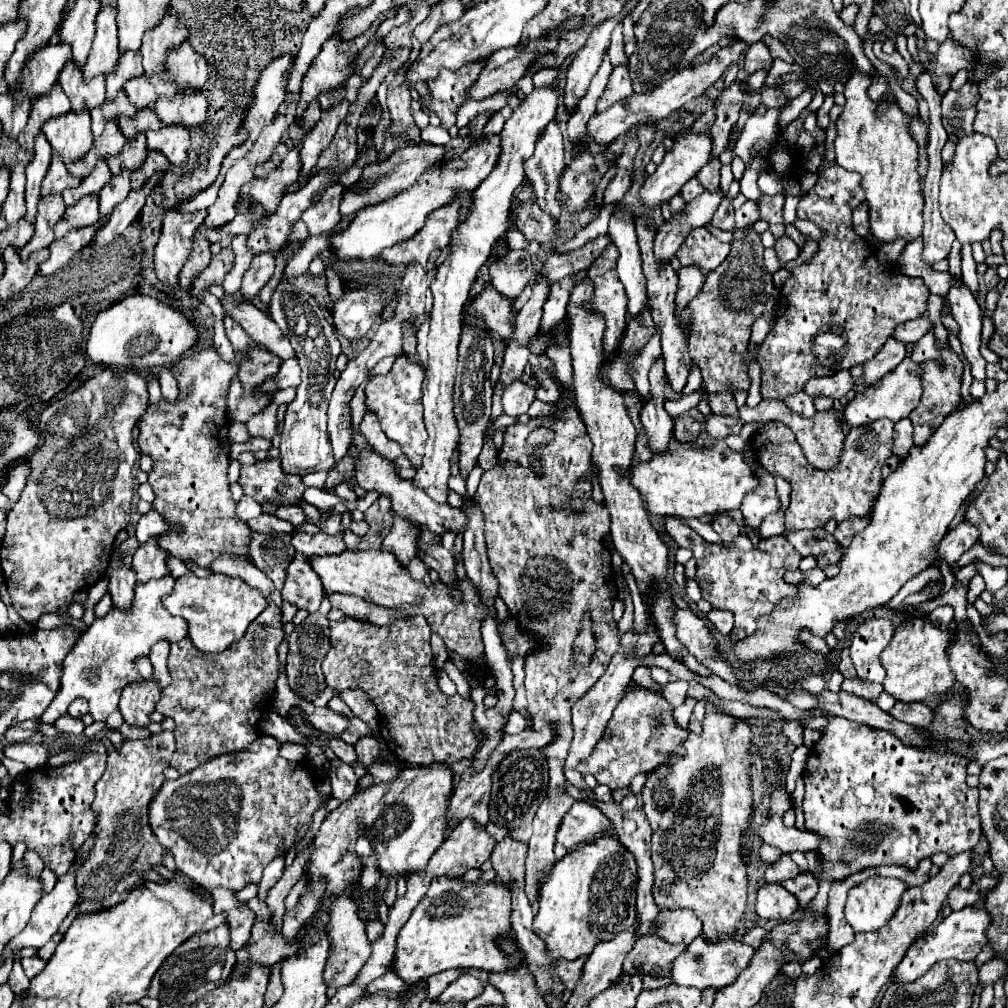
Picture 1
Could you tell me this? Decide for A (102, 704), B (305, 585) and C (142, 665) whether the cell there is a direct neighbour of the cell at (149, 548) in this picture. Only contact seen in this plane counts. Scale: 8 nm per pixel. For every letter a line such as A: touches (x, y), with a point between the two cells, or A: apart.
A: touches (153, 578)
B: apart
C: apart

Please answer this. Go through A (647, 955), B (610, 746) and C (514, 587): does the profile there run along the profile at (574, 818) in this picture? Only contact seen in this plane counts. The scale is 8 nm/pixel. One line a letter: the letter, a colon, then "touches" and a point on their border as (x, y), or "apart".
A: apart
B: apart
C: touches (561, 820)

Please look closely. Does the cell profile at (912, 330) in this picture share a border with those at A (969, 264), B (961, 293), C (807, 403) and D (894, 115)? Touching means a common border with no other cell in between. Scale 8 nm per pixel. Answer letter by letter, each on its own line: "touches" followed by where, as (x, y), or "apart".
A: apart
B: apart
C: apart
D: apart

